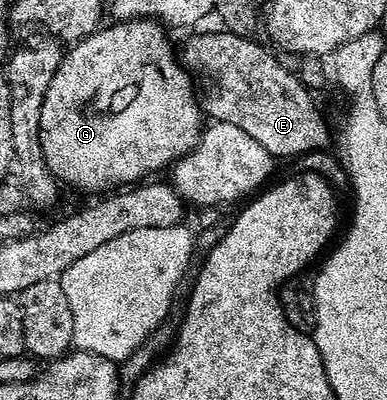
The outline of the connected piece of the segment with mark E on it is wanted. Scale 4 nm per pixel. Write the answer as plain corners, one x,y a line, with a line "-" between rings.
220,29
207,31
204,35
195,35
183,47
181,59
188,68
196,67
201,74
207,75
203,79
201,91
201,111
216,123
232,123
237,129
243,129
257,141
257,145
265,145
265,149
272,157
279,155
303,155
306,151
315,151
330,141
327,123
321,112
315,108
311,100
312,92
299,82
299,76
294,70
282,67
265,48
254,43
247,35
237,35
234,31

